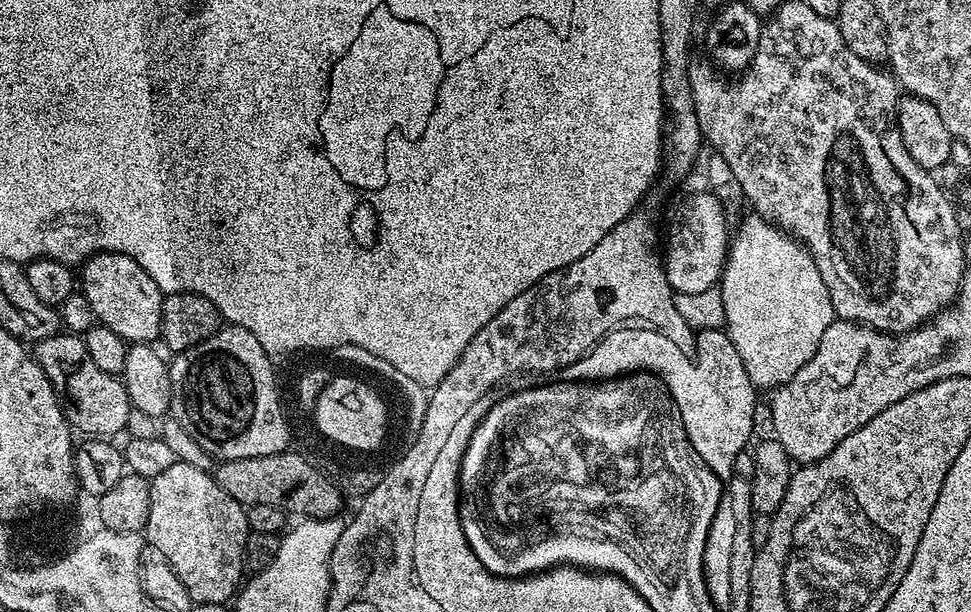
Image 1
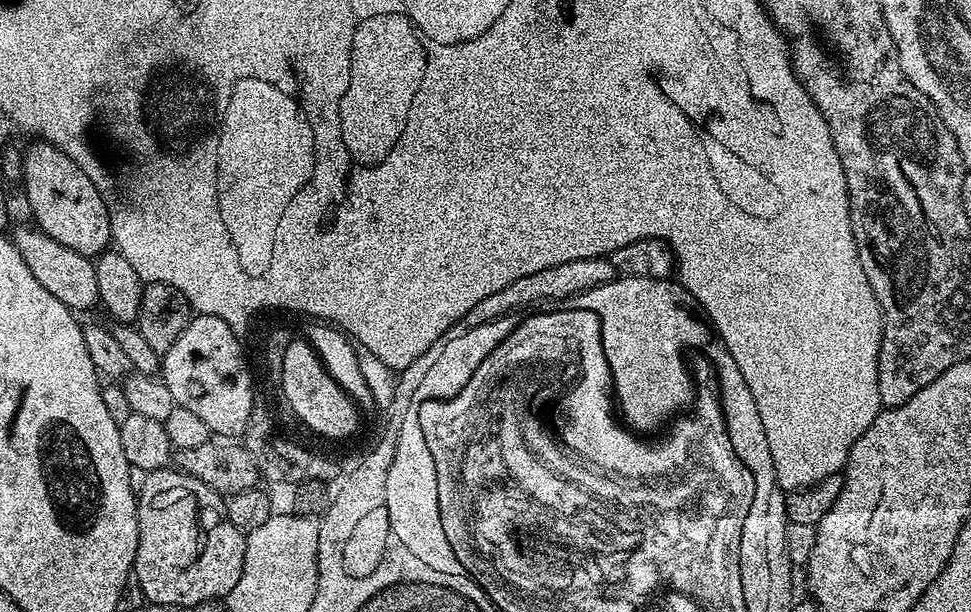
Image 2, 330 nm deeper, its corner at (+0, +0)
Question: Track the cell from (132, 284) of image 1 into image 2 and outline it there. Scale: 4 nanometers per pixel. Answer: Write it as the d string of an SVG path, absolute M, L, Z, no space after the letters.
M32 142L23 153L24 181L22 193L29 200L35 227L60 242L62 246L95 258L109 251L112 244L110 214L98 186L86 178L86 174L66 153L52 144Z

